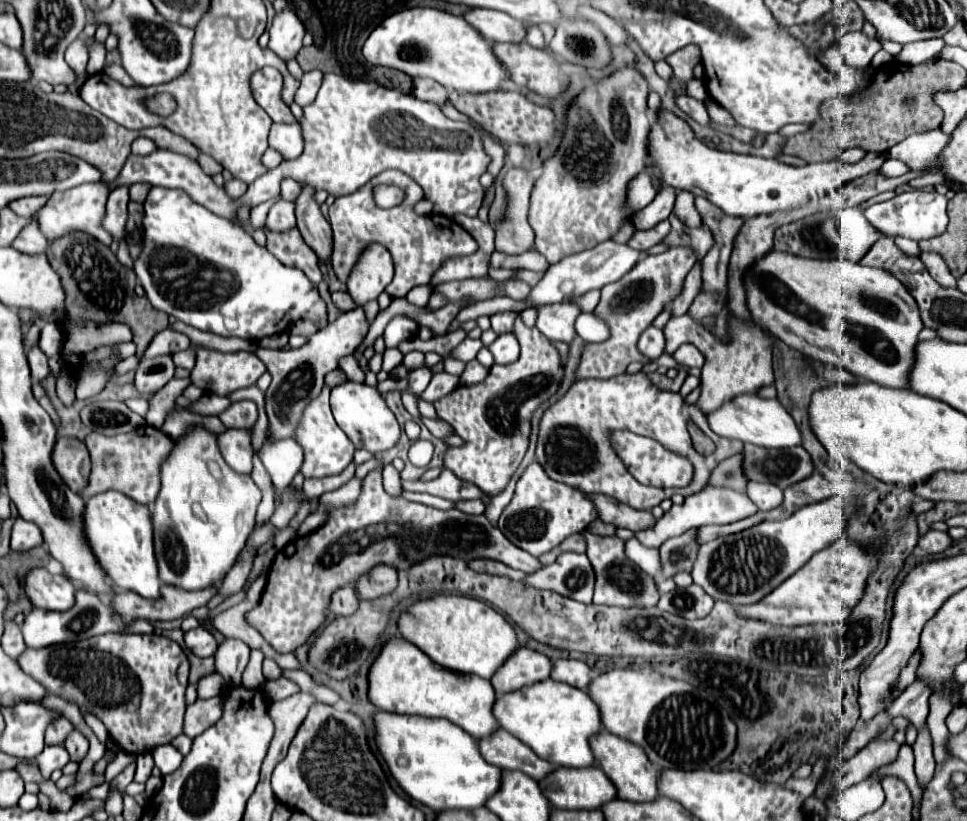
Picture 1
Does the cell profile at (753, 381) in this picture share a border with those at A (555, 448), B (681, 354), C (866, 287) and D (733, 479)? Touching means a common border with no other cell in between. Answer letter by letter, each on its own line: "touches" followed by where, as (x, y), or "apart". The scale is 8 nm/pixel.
A: touches (701, 409)
B: touches (695, 346)
C: touches (758, 325)
D: apart

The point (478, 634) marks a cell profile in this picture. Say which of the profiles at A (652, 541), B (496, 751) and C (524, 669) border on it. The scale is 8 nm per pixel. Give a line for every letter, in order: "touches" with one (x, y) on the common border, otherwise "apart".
A: apart
B: apart
C: touches (504, 663)

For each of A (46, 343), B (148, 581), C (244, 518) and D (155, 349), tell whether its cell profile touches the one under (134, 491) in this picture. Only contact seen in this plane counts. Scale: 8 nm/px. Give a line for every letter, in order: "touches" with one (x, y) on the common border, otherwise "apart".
A: apart
B: touches (122, 493)
C: touches (160, 473)
D: apart

